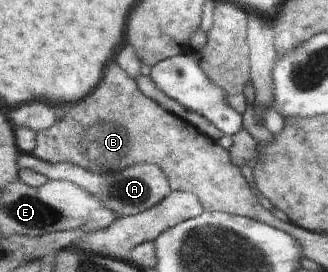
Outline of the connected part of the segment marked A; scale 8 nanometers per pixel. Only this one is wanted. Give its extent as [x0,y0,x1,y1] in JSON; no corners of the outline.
[17,151,170,218]

